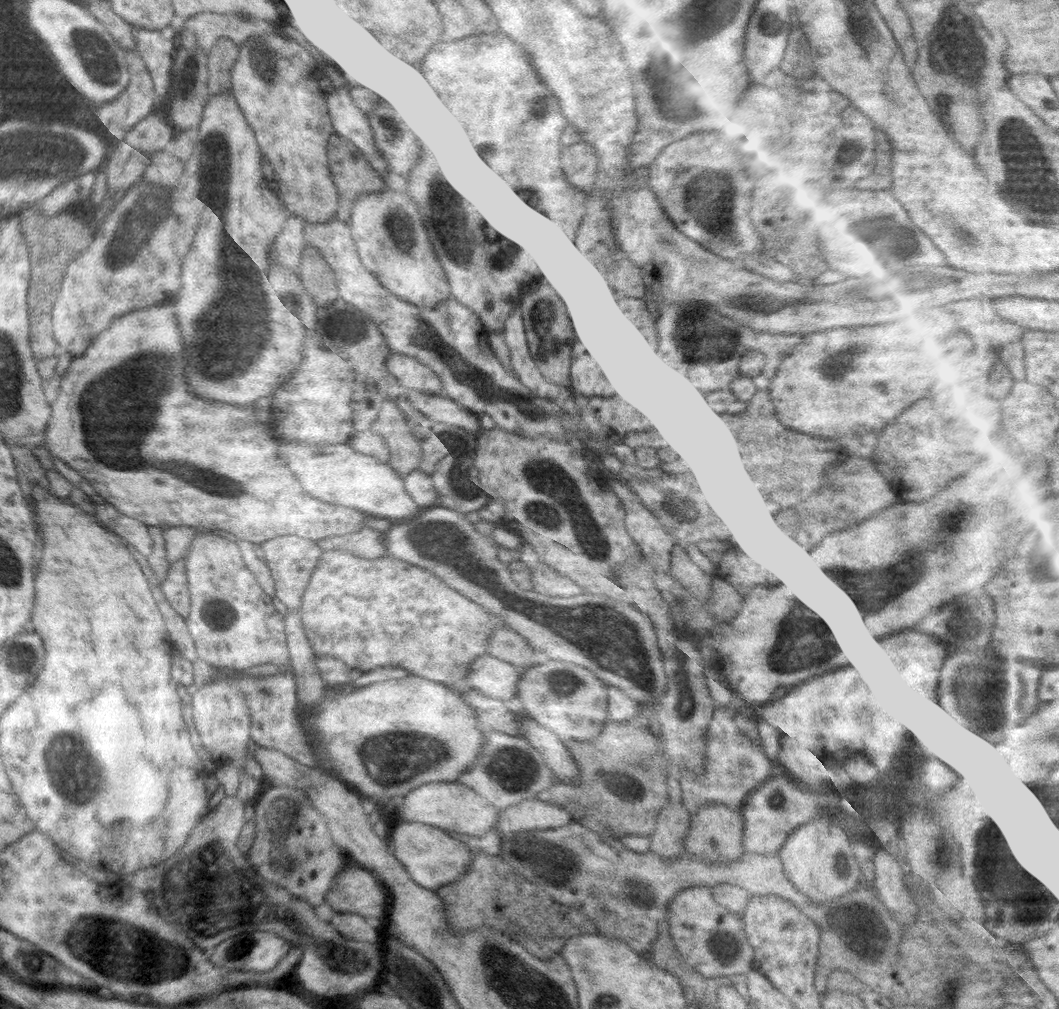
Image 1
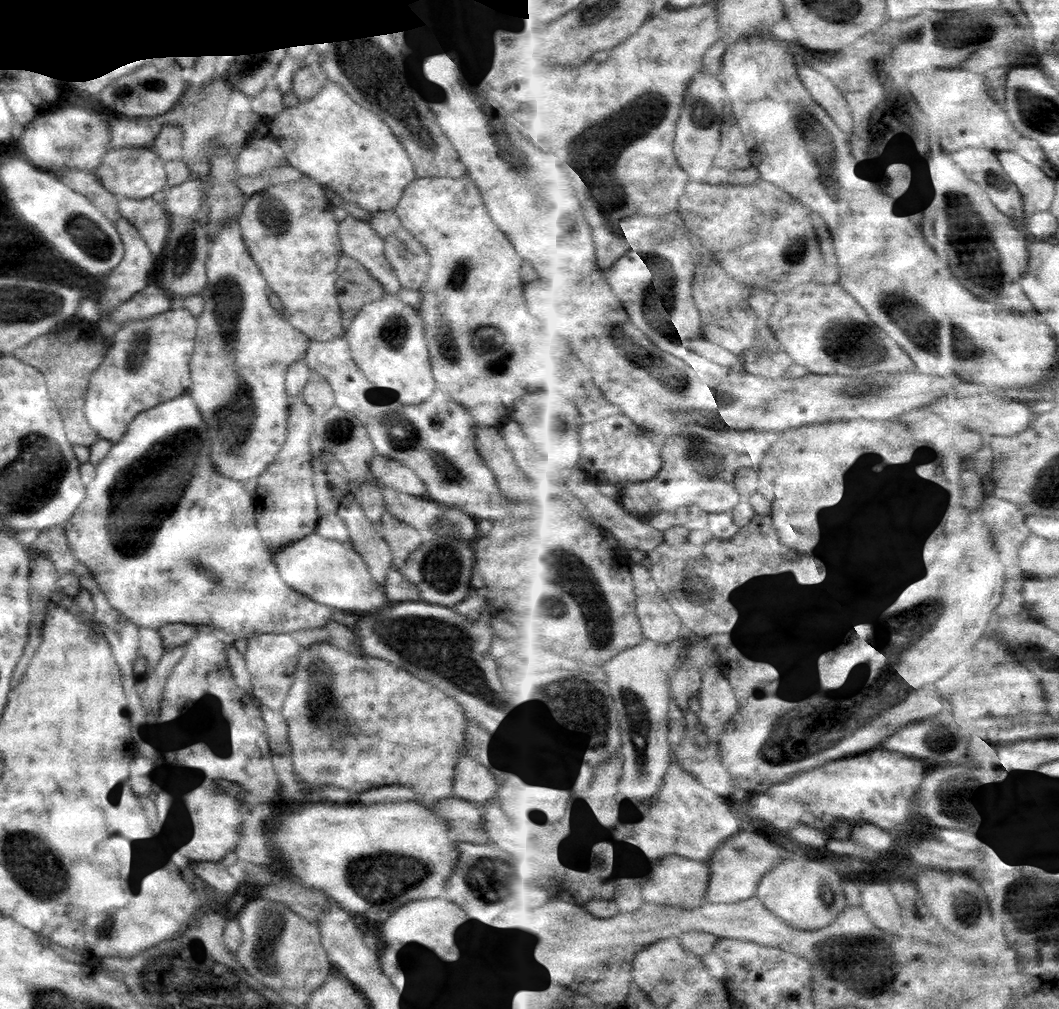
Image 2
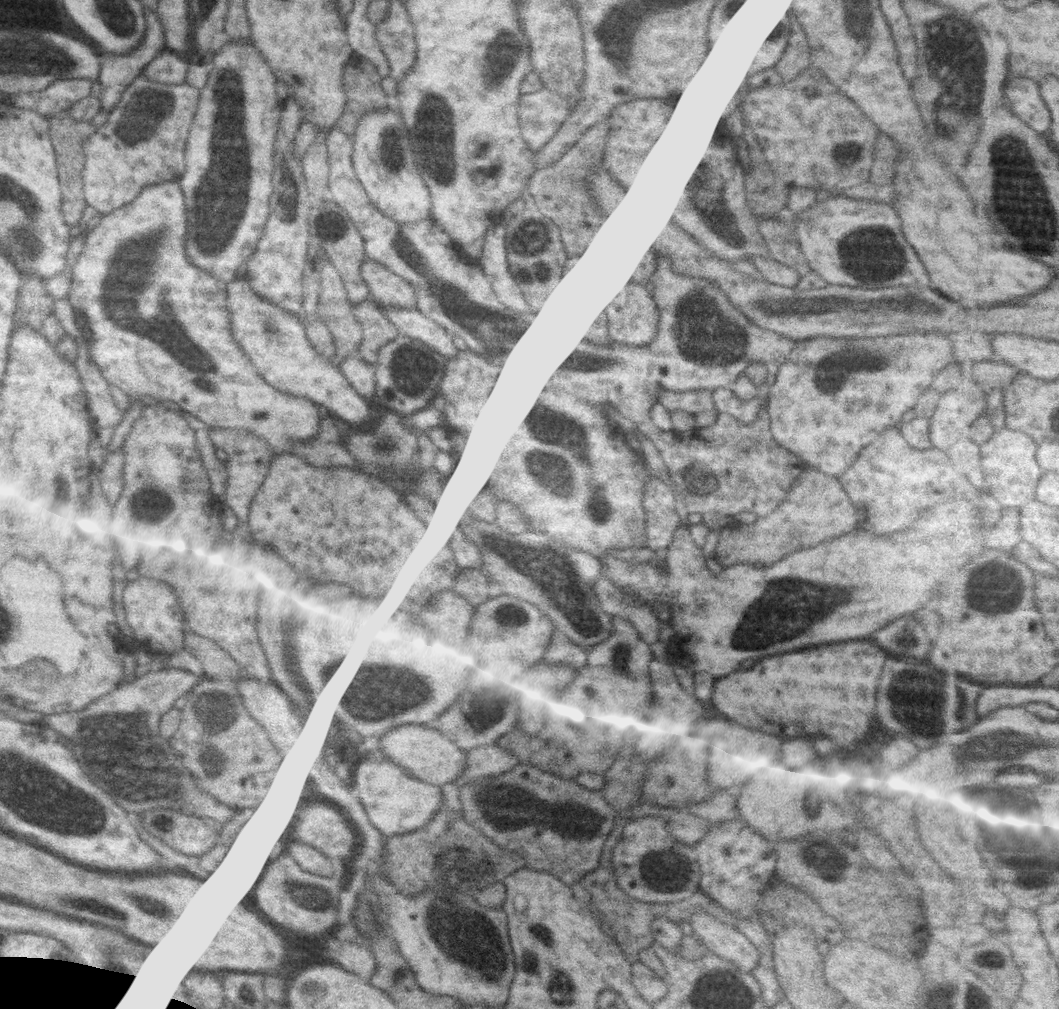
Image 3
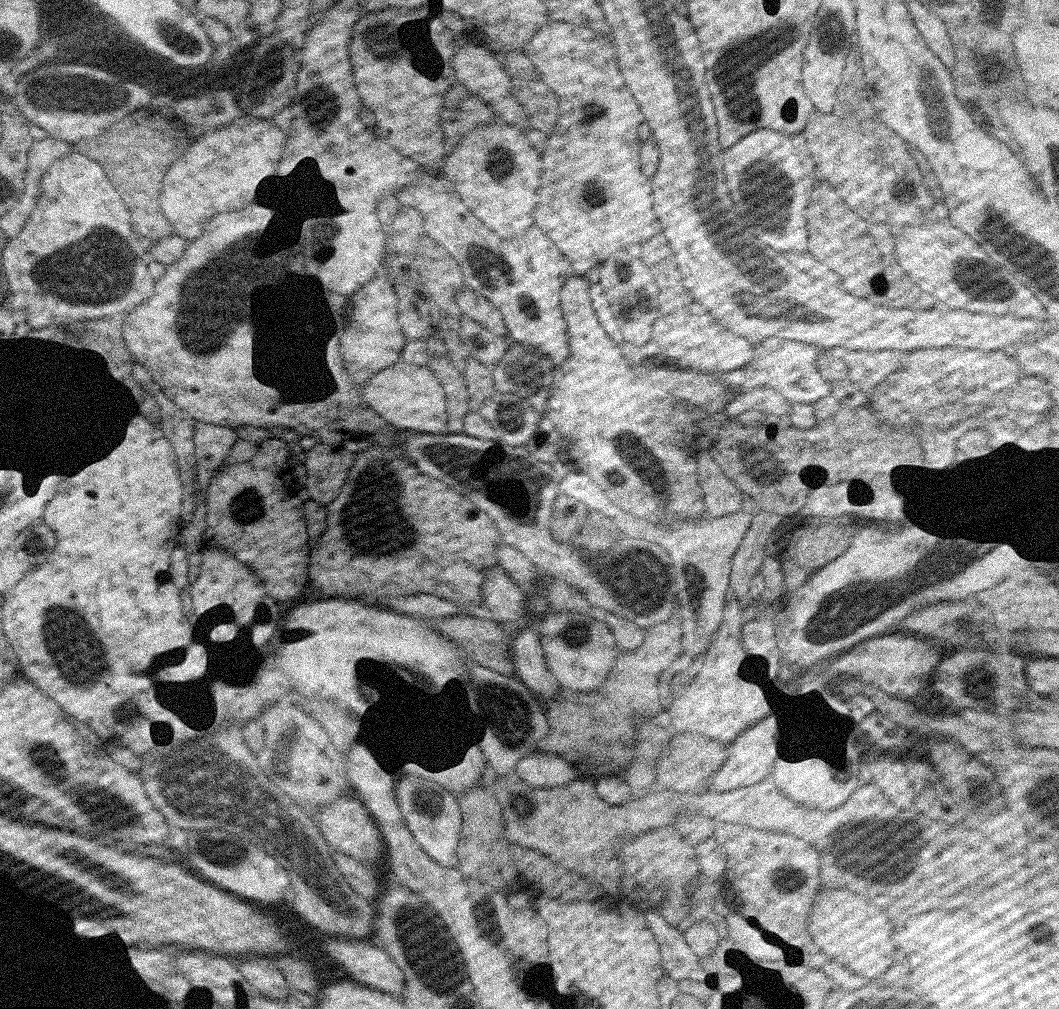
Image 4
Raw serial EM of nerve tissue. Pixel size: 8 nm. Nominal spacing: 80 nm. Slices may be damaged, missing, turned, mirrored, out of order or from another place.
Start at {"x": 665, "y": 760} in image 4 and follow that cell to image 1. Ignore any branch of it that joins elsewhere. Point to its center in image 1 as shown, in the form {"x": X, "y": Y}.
{"x": 717, "y": 834}

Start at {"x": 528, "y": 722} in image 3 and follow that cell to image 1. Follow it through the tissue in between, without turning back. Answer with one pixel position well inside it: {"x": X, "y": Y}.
{"x": 545, "y": 742}

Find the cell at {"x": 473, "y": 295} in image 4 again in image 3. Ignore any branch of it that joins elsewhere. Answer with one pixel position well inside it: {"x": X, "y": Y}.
{"x": 386, "y": 288}

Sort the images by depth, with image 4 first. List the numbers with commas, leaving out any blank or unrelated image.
4, 2, 1, 3

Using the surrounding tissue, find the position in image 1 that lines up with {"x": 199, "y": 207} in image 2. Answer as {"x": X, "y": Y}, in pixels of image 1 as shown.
{"x": 201, "y": 47}

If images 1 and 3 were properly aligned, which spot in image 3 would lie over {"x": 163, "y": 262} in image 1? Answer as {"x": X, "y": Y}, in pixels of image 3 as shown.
{"x": 172, "y": 144}

